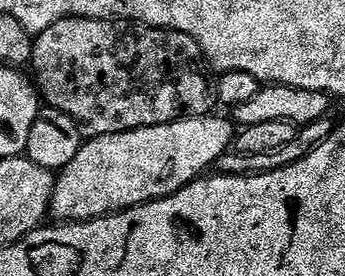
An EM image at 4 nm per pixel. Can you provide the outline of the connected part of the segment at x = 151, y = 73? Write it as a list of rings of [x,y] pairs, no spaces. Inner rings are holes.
[[[63,18],[60,22],[55,22],[45,32],[41,32],[34,39],[35,47],[31,53],[29,63],[30,69],[35,69],[33,73],[33,82],[37,87],[42,101],[50,109],[65,112],[77,124],[77,128],[83,134],[84,139],[90,140],[100,138],[106,134],[124,134],[130,130],[140,130],[150,126],[160,126],[176,122],[182,118],[206,118],[212,113],[211,102],[213,106],[213,82],[207,79],[207,70],[209,63],[203,57],[201,48],[192,38],[185,36],[176,30],[160,30],[158,28],[131,28],[135,30],[126,30],[126,25],[120,24],[115,20],[100,20],[98,18]]]

